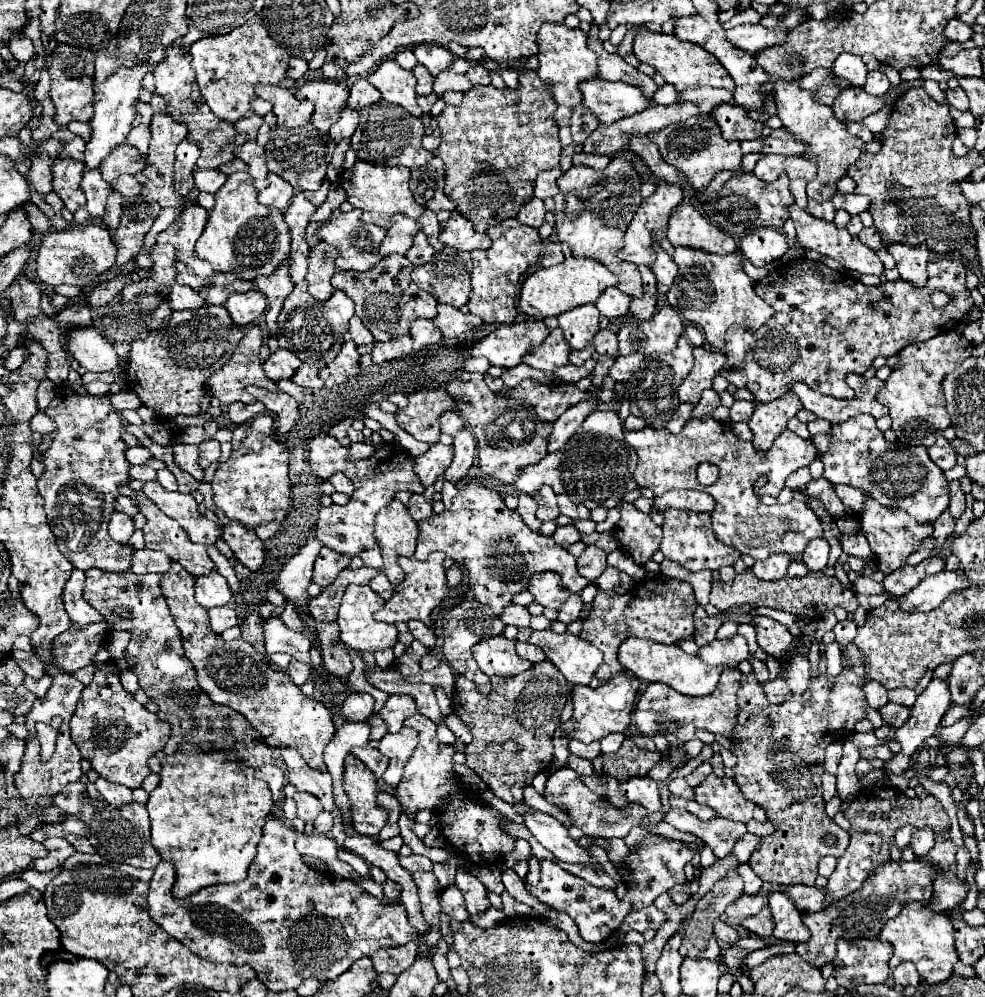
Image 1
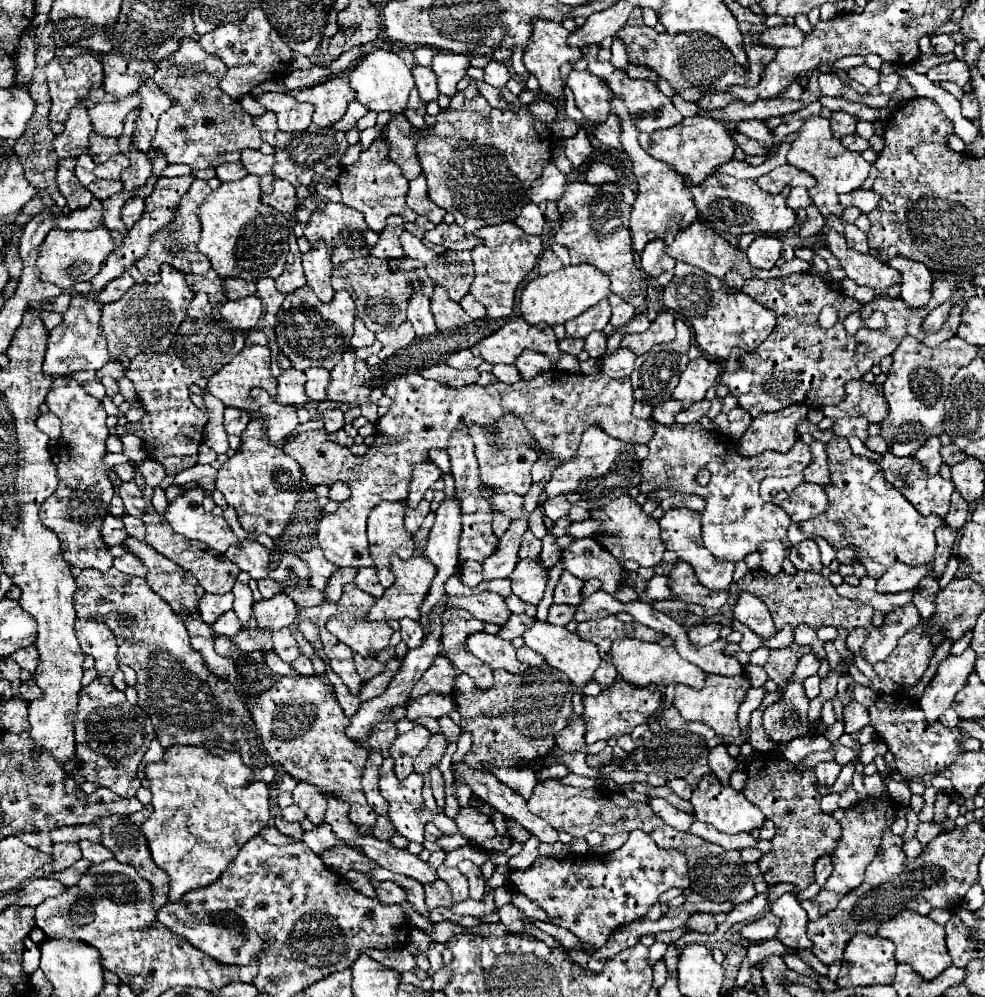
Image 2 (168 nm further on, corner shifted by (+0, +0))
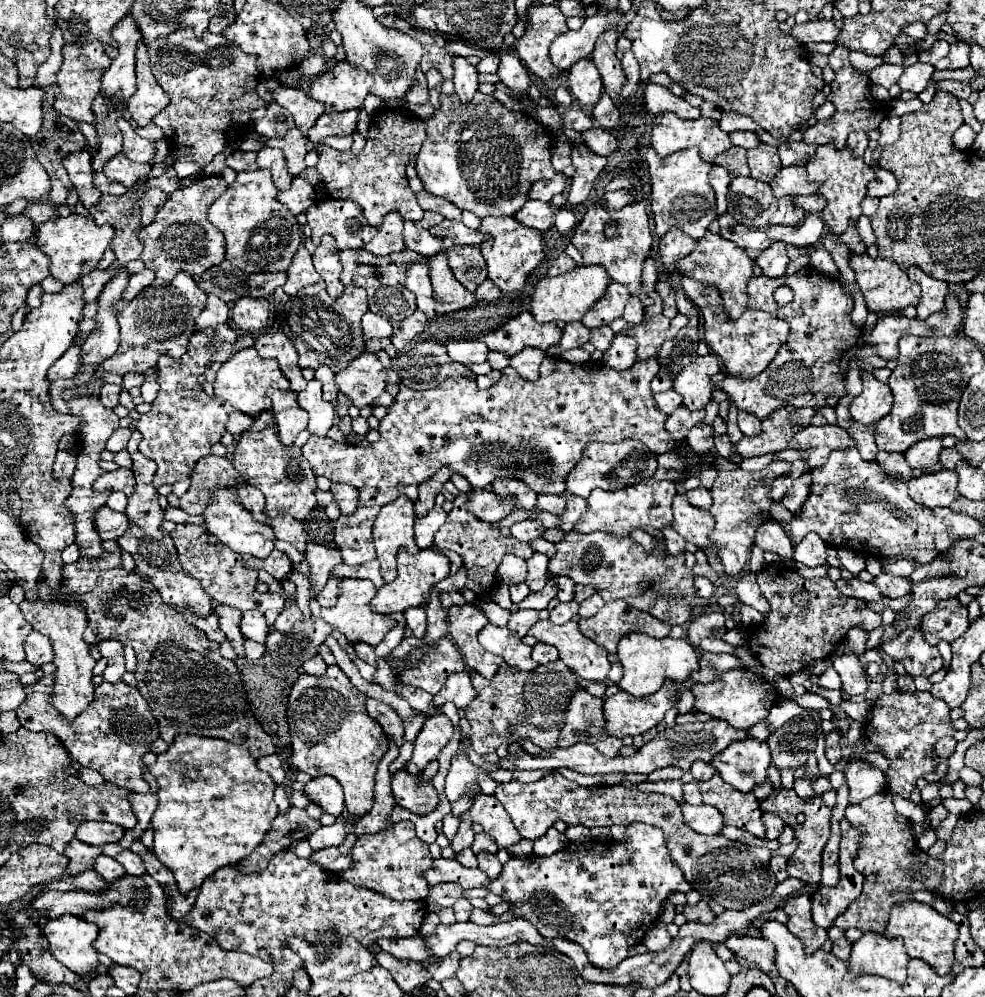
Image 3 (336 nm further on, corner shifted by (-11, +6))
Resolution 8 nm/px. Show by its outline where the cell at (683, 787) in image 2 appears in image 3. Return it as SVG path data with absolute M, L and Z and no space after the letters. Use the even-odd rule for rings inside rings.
M695 781L683 785L683 803L689 803L689 805L699 805L701 803L701 793L699 793Z

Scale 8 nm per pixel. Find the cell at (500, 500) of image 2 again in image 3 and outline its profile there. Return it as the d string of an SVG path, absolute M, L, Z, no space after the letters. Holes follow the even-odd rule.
M473 489L471 491L471 501L467 501L467 507L471 509L471 513L475 513L475 517L479 517L481 521L487 523L495 523L505 519L513 509L513 501L501 501L493 491L489 489Z

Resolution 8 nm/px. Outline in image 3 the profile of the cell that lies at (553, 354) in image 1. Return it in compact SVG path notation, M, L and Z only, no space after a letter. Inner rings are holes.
M523 349L521 353L509 357L509 367L513 367L525 381L535 381L539 377L539 365L545 353L539 349Z

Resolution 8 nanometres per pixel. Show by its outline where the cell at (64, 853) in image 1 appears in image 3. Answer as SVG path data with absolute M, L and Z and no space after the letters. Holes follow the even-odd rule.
M71 839L65 847L65 855L69 857L67 865L67 875L79 875L85 869L93 869L95 859L101 855L101 847L93 847L87 843L81 843L79 839Z

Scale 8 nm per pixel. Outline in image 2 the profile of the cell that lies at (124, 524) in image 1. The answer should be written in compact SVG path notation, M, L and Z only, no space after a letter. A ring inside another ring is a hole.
M106 515L104 523L102 523L102 539L108 547L112 545L122 545L128 539L128 533L124 529L124 523L120 517L114 515Z

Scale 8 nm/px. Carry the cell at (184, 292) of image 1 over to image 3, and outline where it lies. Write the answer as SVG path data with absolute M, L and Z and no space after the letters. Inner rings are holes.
M209 295L207 307L197 317L197 331L203 331L203 329L209 329L209 327L227 323L227 319L229 319L229 307L223 305L223 301L219 297Z

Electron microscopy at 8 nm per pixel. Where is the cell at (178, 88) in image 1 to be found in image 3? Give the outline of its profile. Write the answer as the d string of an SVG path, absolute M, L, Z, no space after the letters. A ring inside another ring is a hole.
M177 29L169 33L167 37L161 37L147 45L149 51L149 63L151 71L157 79L157 83L169 91L169 105L153 117L153 123L159 125L165 133L165 139L171 145L183 147L181 157L175 163L177 175L193 177L195 173L203 171L205 165L211 163L211 159L223 151L225 141L243 139L247 131L251 129L251 119L263 117L265 113L265 101L257 95L257 83L259 83L259 71L255 69L255 57L243 53L237 45L231 45L223 35L201 35L195 37L193 29Z

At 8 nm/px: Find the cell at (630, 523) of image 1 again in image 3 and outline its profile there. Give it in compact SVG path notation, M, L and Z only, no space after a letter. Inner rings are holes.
M655 477L645 479L645 481L631 485L627 489L619 489L619 491L593 489L591 495L585 499L587 509L581 515L581 519L575 523L573 529L579 533L605 531L605 533L617 533L617 535L629 535L635 527L643 529L645 525L651 525L655 529L663 529L663 527L671 525L671 521L673 521L671 499L675 493L677 493L677 489L671 481L659 481Z

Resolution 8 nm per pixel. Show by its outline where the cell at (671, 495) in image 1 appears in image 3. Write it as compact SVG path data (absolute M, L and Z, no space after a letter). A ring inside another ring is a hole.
M697 487L697 489L693 489L693 491L687 491L685 495L687 495L687 499L689 499L689 503L691 503L693 507L709 509L709 507L713 505L711 493L709 493L705 487Z

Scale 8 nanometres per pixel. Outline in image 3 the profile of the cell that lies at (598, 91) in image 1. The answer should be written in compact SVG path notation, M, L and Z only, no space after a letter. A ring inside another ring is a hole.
M579 59L571 65L567 73L569 93L583 105L595 105L603 91L603 81L599 81L599 71L589 59Z

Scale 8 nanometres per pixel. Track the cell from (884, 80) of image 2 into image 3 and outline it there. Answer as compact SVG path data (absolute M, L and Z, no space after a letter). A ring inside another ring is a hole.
M915 63L911 67L905 67L905 71L903 71L901 79L899 79L899 87L903 91L921 93L921 91L925 91L933 71L935 71L935 67L927 65L927 63Z

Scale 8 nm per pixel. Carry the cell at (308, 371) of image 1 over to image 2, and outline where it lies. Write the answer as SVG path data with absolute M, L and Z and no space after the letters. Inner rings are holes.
M308 369L306 373L306 395L312 401L326 399L326 385L330 381L330 373L326 369Z

